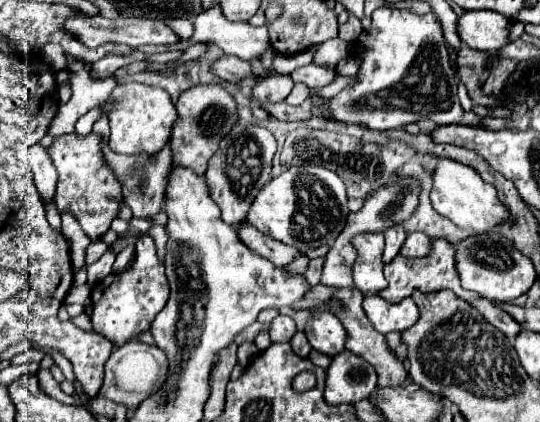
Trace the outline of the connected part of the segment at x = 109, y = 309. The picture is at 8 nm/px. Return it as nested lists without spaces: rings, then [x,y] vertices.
[[[139,236],[135,244],[135,258],[129,270],[121,274],[109,274],[91,290],[93,302],[93,330],[105,336],[113,346],[123,346],[135,340],[139,334],[149,332],[155,314],[161,312],[169,300],[169,282],[165,276],[165,266],[157,258],[155,244],[151,236]]]

